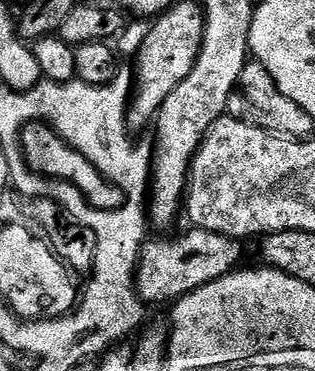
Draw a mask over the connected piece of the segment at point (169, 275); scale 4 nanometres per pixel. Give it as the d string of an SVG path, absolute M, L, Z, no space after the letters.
M188 228L185 234L177 236L173 242L145 241L140 250L140 262L136 266L136 292L141 303L175 303L195 295L195 290L203 291L212 282L231 274L241 265L244 250L237 239L229 234L219 234L199 228Z

